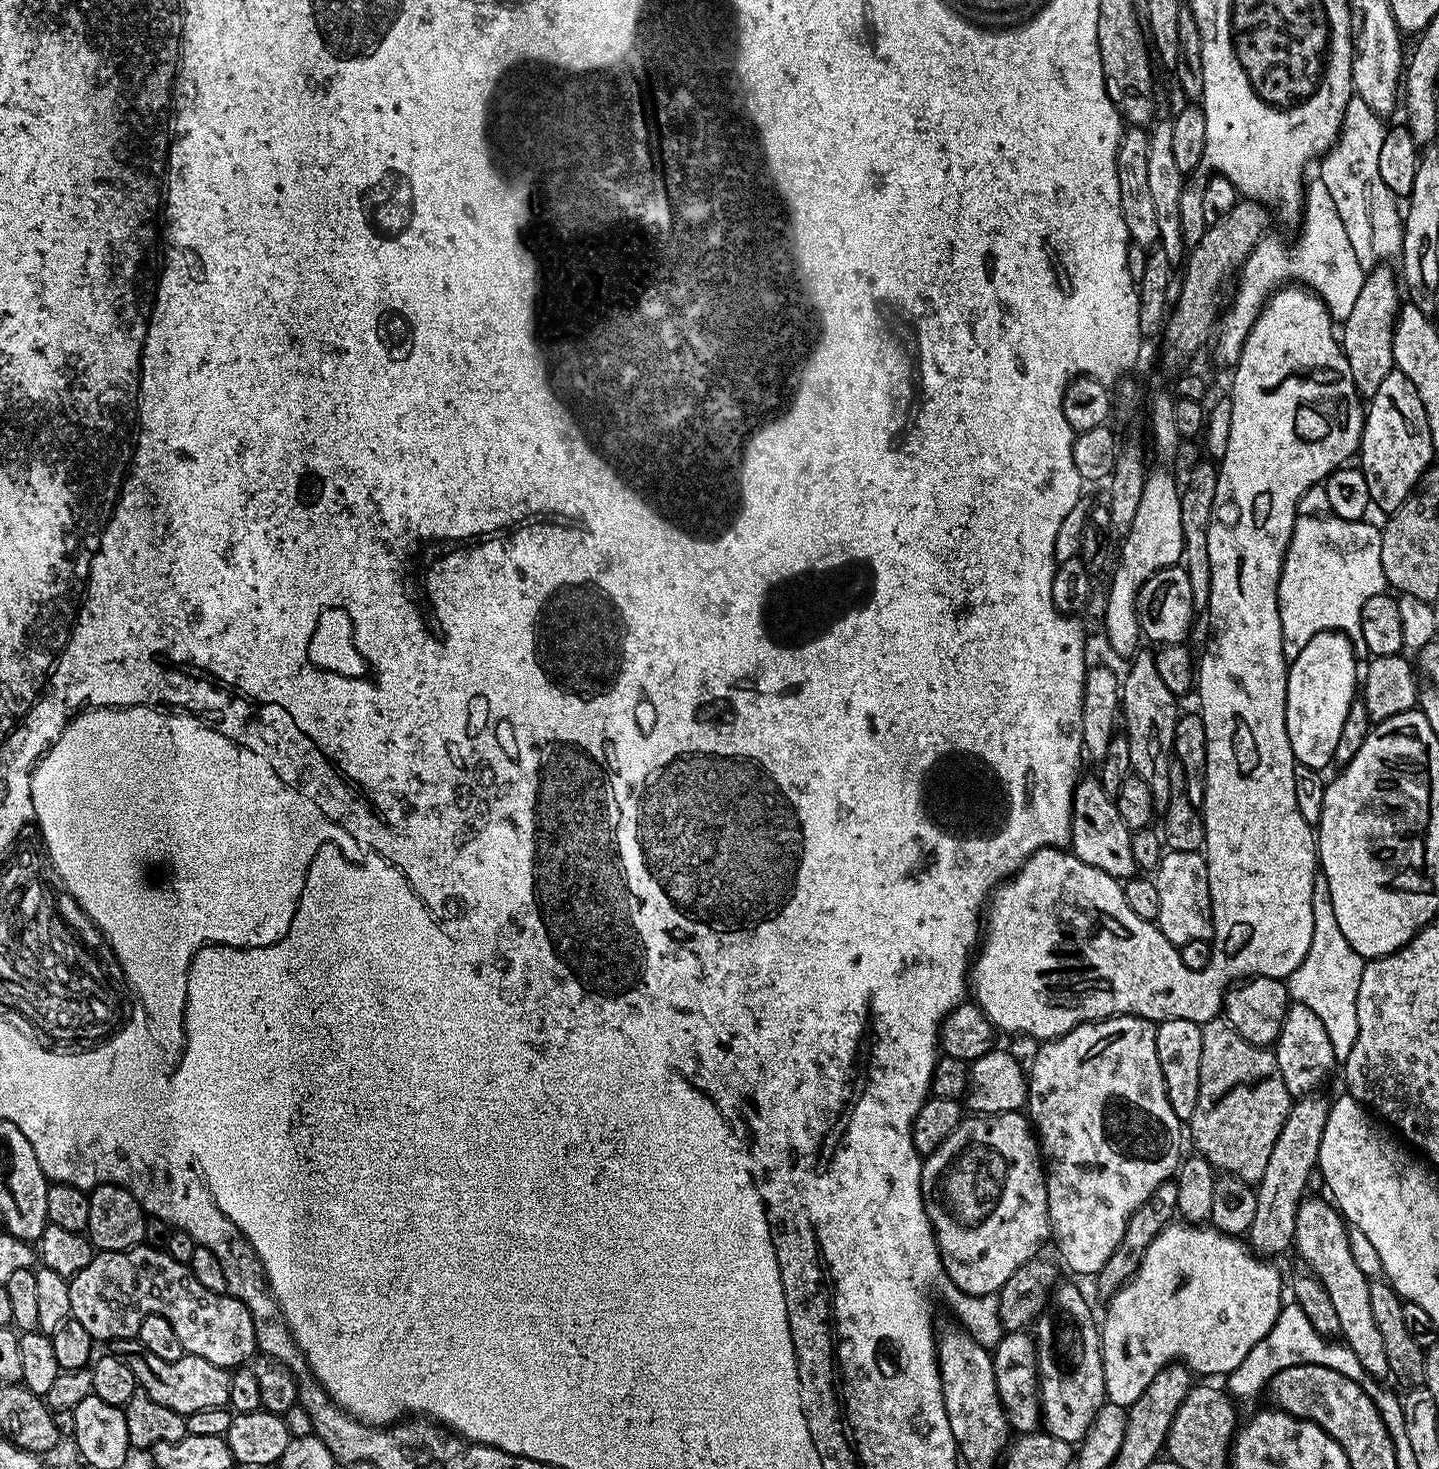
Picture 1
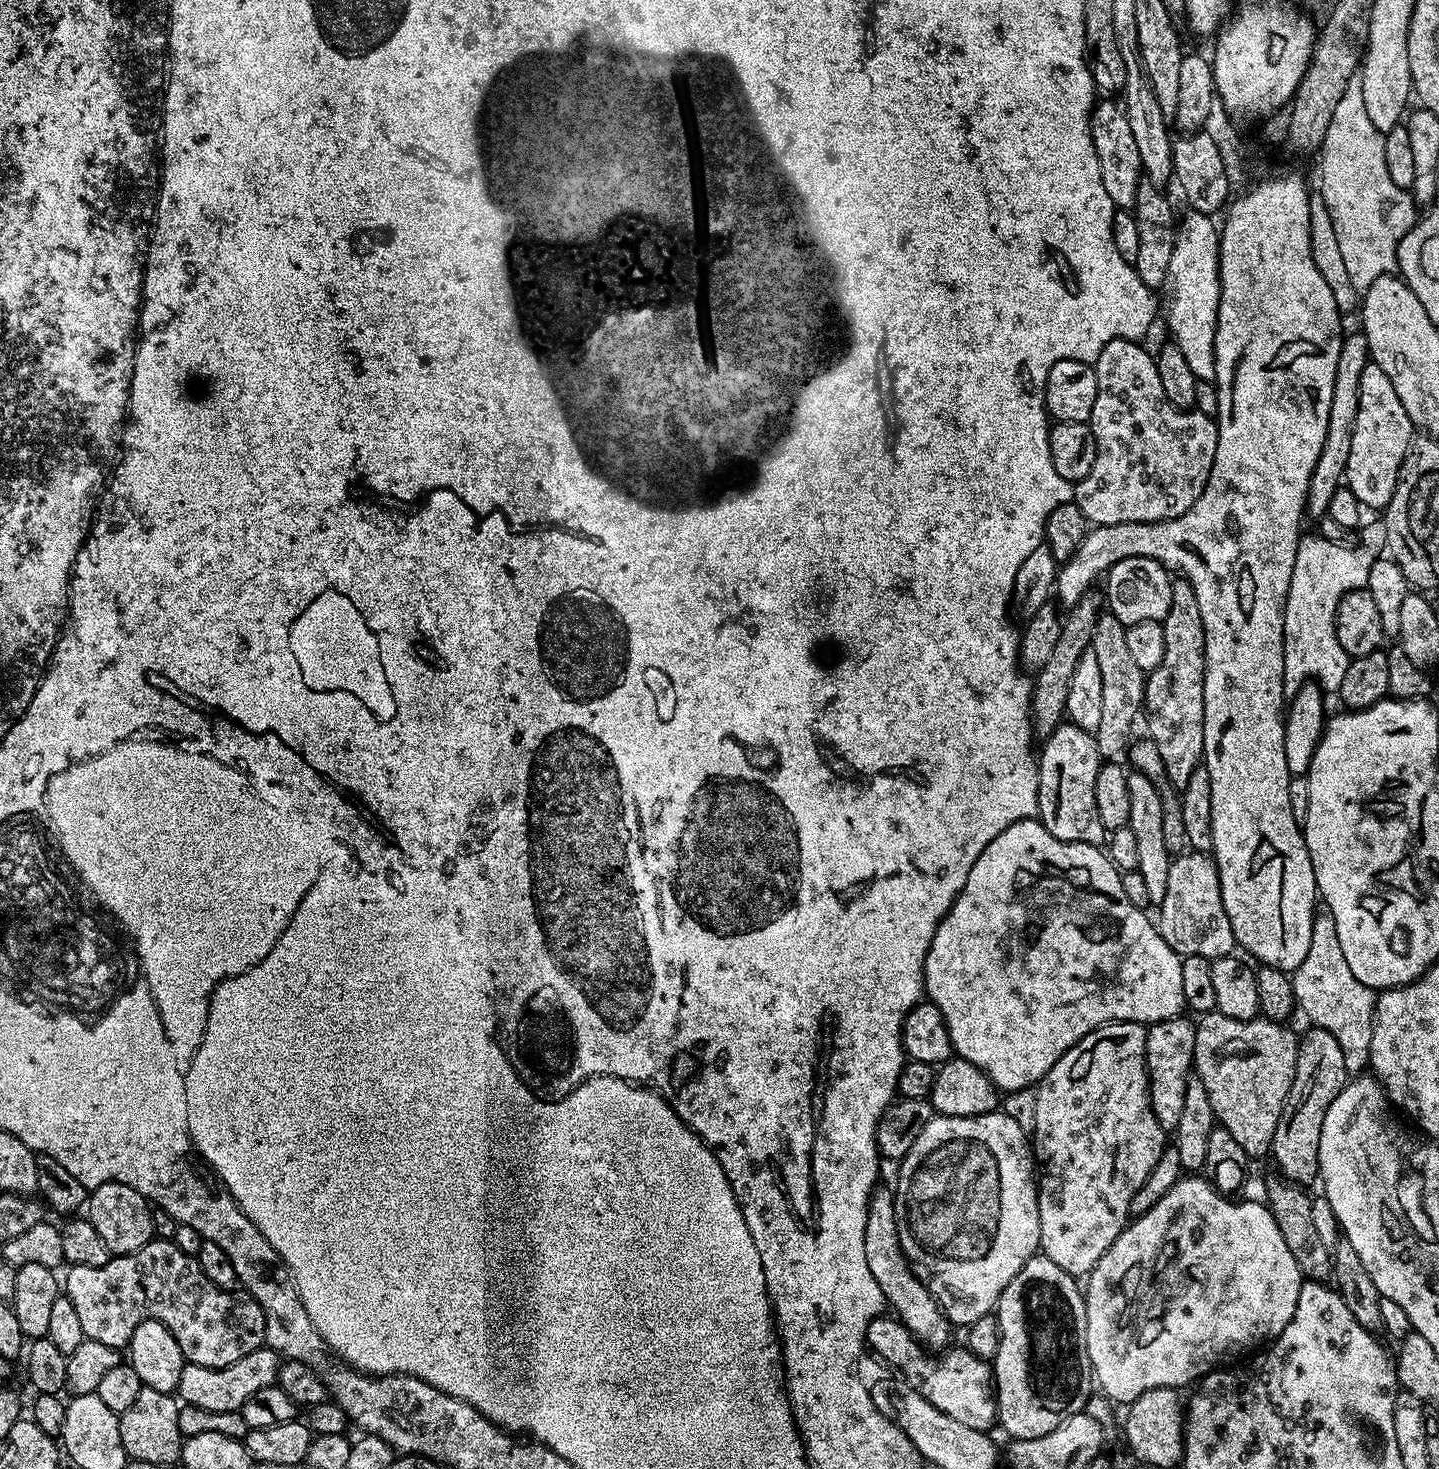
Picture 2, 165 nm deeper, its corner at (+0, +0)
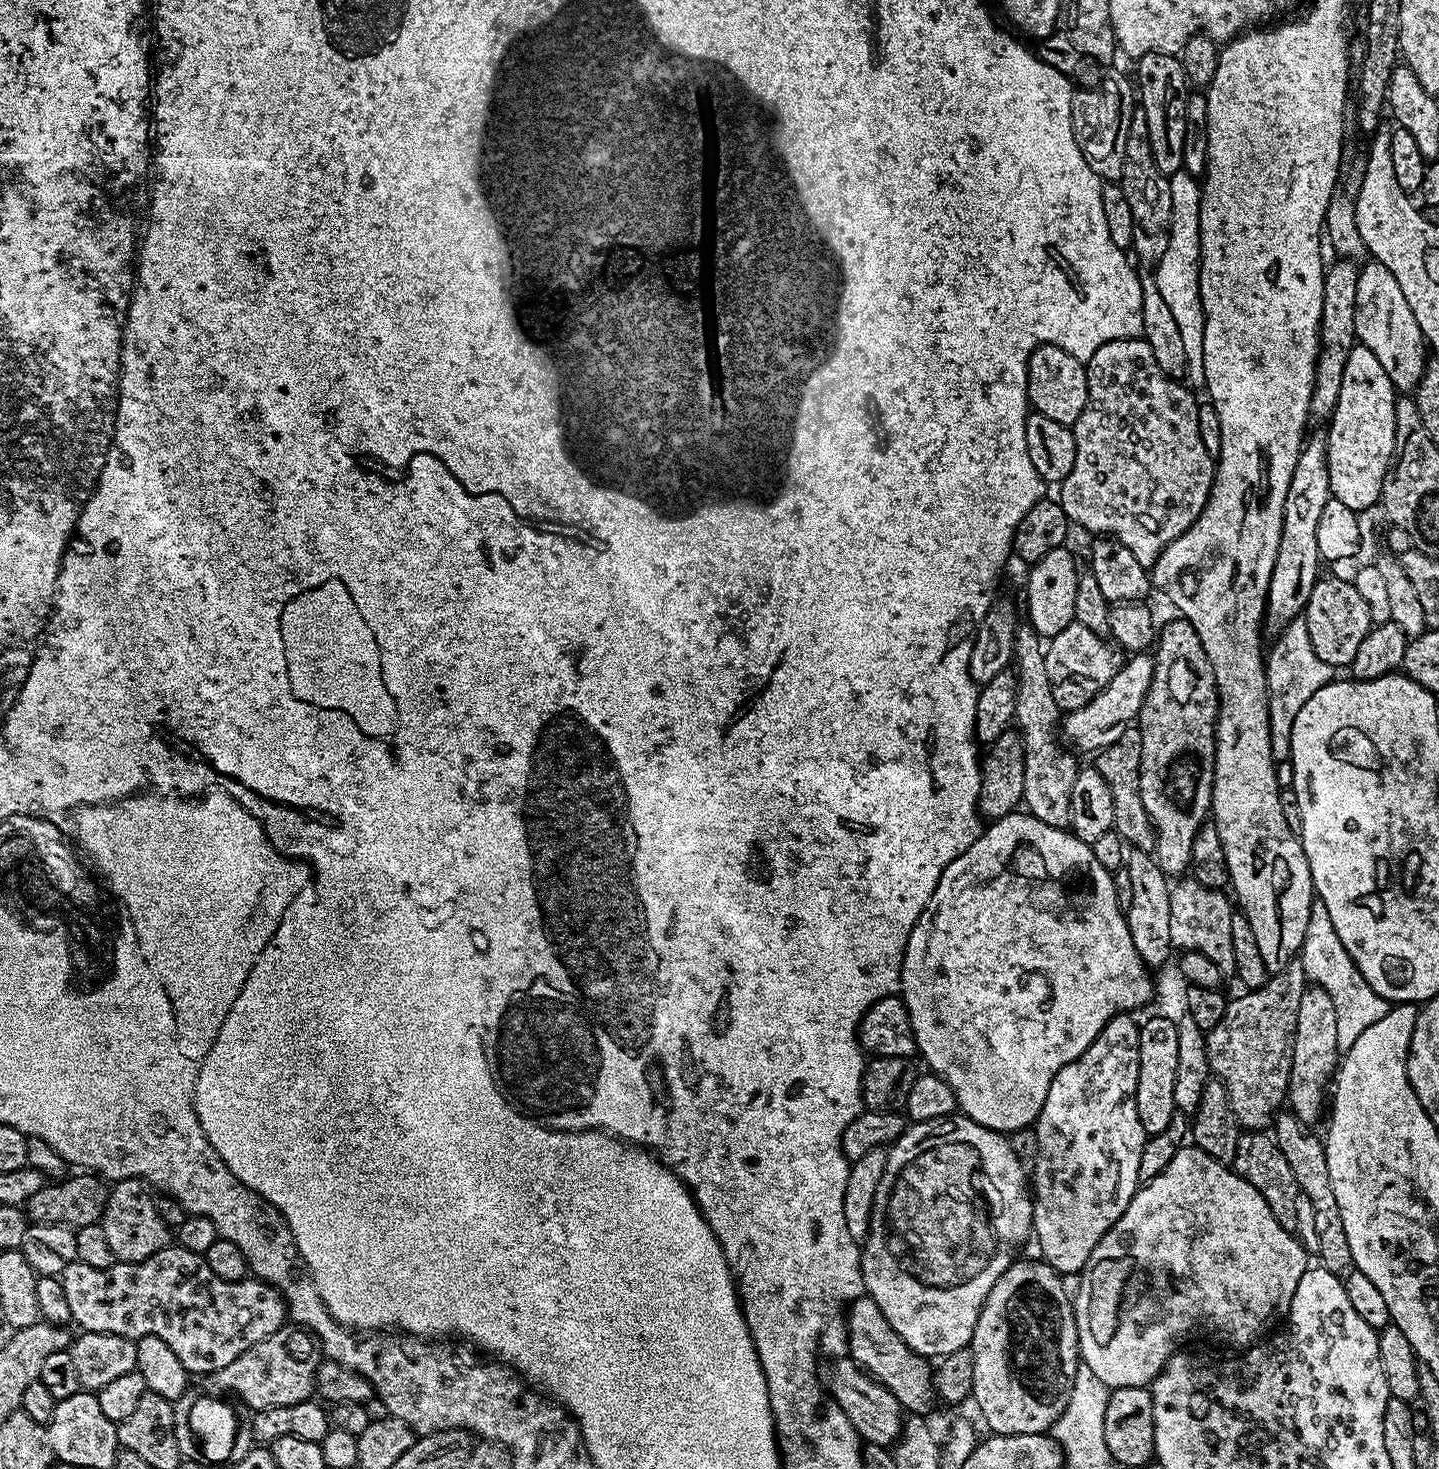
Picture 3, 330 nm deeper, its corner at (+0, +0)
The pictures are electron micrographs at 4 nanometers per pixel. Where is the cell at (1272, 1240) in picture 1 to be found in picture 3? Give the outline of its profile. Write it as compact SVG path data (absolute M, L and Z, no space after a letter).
M1309 983L1308 987L1302 990L1302 998L1298 998L1298 1022L1296 1023L1296 1032L1292 1036L1292 1069L1290 1070L1290 1082L1286 1097L1287 1107L1303 1124L1315 1125L1315 1120L1323 1112L1325 1115L1326 1093L1333 1083L1341 1060L1342 1049L1338 1046L1338 1013L1334 1011L1334 1001L1330 999L1330 994L1326 994L1326 990L1322 990L1322 986Z

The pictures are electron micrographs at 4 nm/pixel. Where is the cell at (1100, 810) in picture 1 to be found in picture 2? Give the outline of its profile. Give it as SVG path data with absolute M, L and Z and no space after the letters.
M1070 722L1060 723L1043 741L1038 763L1038 819L1054 838L1079 844L1103 845L1106 829L1098 818L1098 802L1094 798L1094 785L1098 783L1098 770L1102 757L1095 735Z

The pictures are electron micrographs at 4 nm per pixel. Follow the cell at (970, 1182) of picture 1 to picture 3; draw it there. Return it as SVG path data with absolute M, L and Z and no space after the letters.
M953 1114L937 1120L927 1120L921 1124L913 1123L905 1127L903 1134L891 1144L886 1158L886 1170L882 1170L882 1182L878 1182L878 1190L874 1194L868 1237L862 1242L860 1269L866 1295L874 1302L878 1302L878 1310L886 1314L886 1322L894 1326L898 1338L902 1338L902 1342L910 1346L910 1350L925 1358L939 1358L971 1345L978 1314L994 1282L998 1282L998 1278L1004 1275L1004 1271L1017 1259L1016 1251L1019 1250L1020 1243L1027 1236L1029 1239L1032 1232L1032 1201L1026 1168L1012 1149L1012 1140L1005 1133L995 1132L974 1122L969 1116Z

